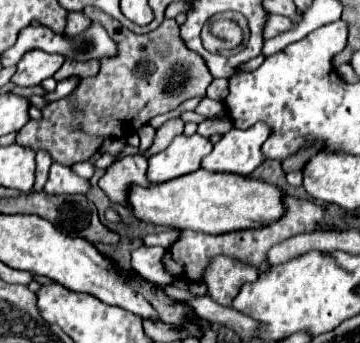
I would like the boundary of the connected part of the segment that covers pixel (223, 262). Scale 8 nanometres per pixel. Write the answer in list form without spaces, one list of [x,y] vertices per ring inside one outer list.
[[[213,256],[209,266],[205,268],[203,274],[203,282],[209,288],[209,296],[223,304],[229,306],[231,298],[237,296],[237,292],[241,290],[239,286],[243,282],[253,282],[257,280],[257,268],[249,266],[245,262],[239,262],[235,258],[229,256]]]

